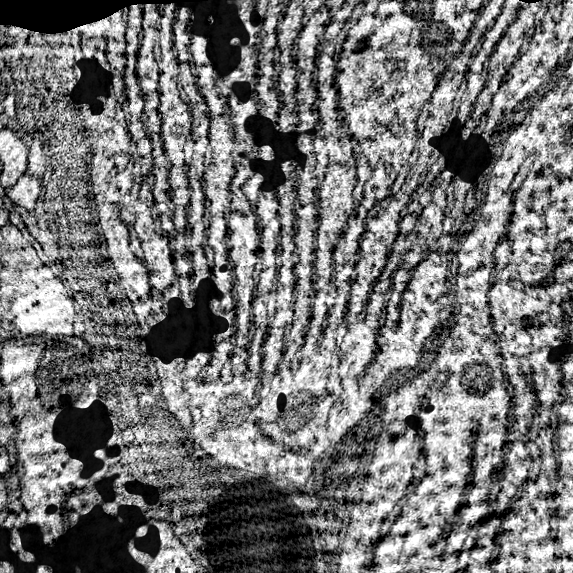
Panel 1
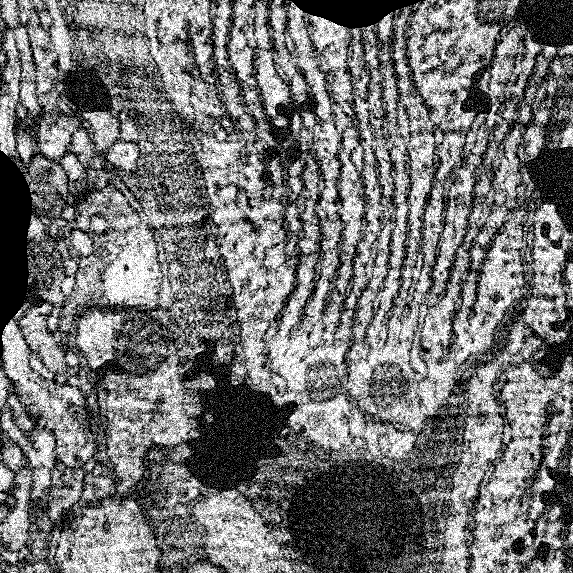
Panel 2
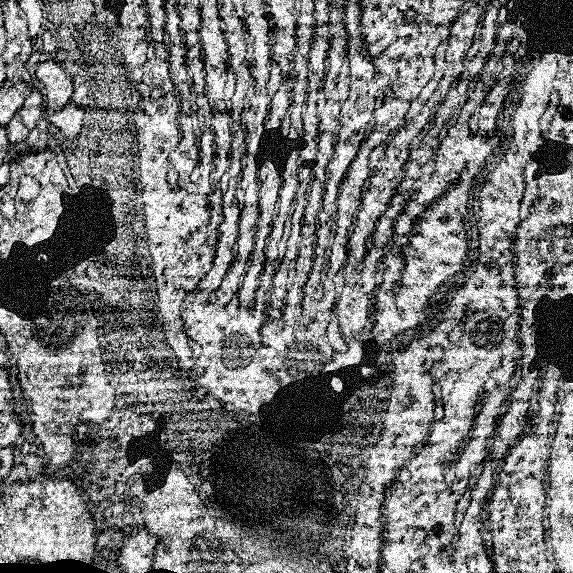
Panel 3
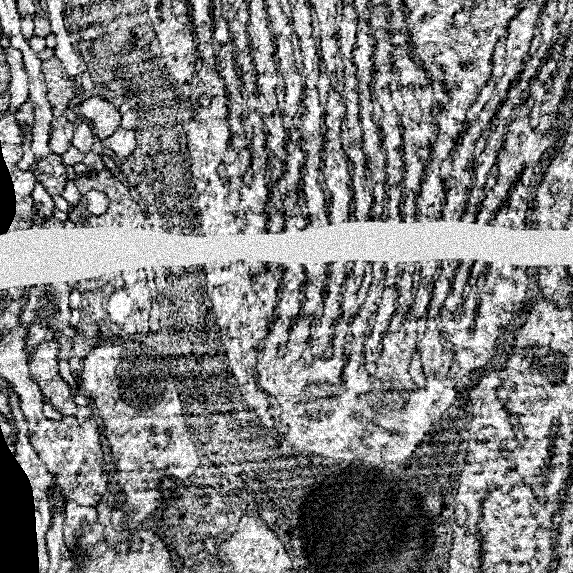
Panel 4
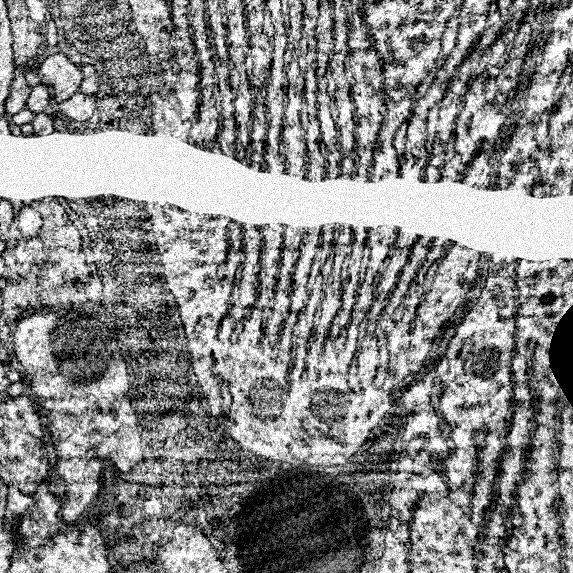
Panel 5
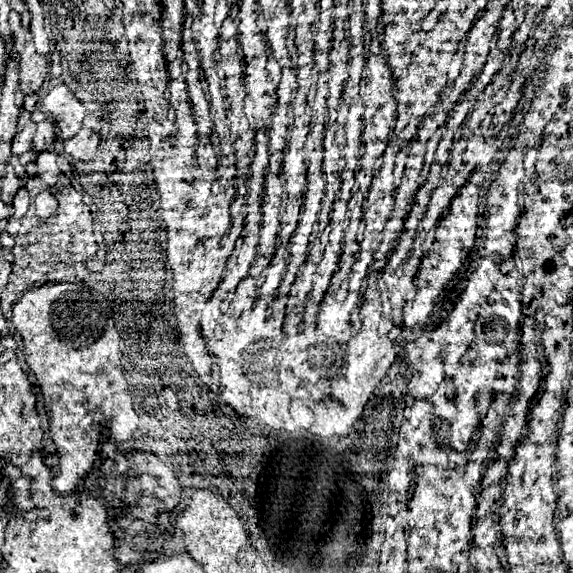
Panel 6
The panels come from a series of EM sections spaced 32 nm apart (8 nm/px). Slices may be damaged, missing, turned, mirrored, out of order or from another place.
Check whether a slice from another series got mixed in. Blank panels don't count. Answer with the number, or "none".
none

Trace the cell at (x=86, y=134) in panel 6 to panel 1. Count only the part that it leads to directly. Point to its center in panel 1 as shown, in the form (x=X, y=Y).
(x=27, y=191)

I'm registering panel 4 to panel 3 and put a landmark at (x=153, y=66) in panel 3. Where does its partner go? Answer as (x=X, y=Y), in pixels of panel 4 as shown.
(x=203, y=75)

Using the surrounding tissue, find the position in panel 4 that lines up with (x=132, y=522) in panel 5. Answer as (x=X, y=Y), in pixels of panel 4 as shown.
(x=194, y=523)

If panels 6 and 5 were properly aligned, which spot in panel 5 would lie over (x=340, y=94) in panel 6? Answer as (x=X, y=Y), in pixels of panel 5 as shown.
(x=327, y=66)

